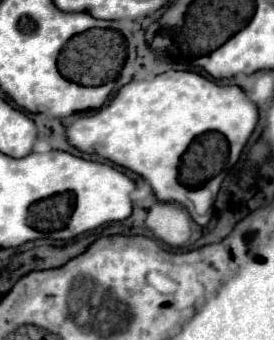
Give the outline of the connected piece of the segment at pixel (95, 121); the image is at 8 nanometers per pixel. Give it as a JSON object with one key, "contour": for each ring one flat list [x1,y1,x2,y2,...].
{"contour":[[167,70,153,80,133,80,125,84,99,112,77,118,67,128,67,138,75,148,87,154,97,152,99,156,141,174,159,200,183,204,193,220,203,226,211,216,199,216,193,202,187,198,187,190,179,182,181,156,199,134,215,130,227,136,227,140,249,140,255,124,257,106,239,86,219,86,189,70]]}

